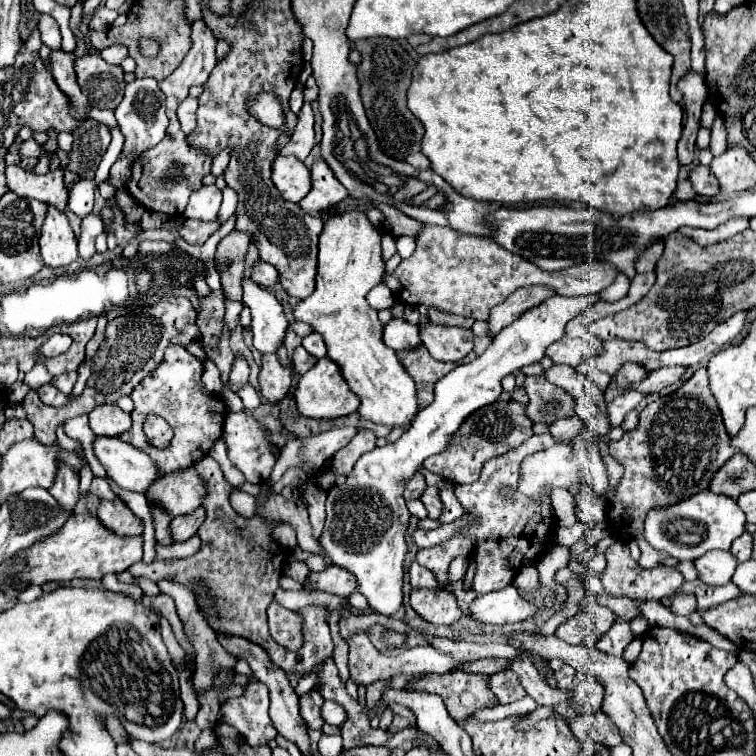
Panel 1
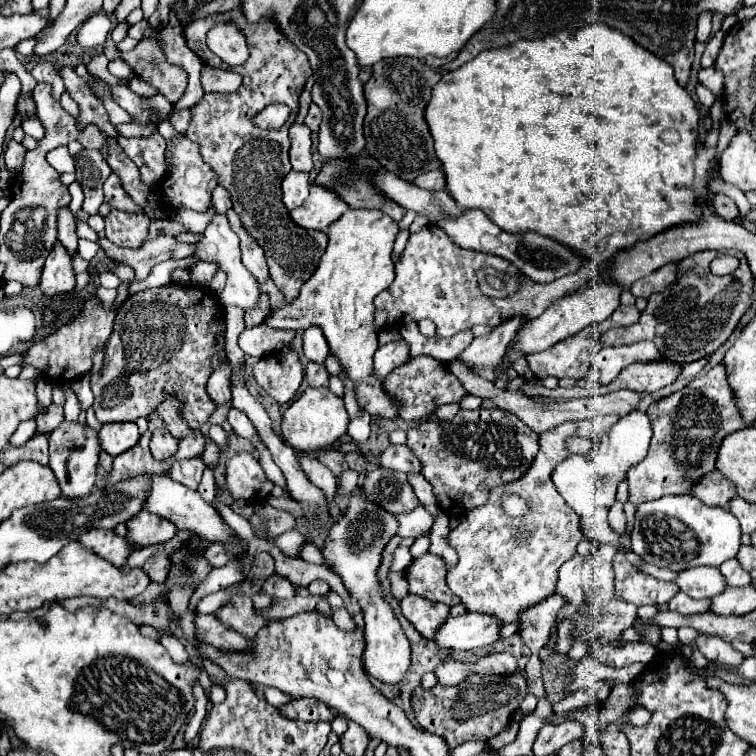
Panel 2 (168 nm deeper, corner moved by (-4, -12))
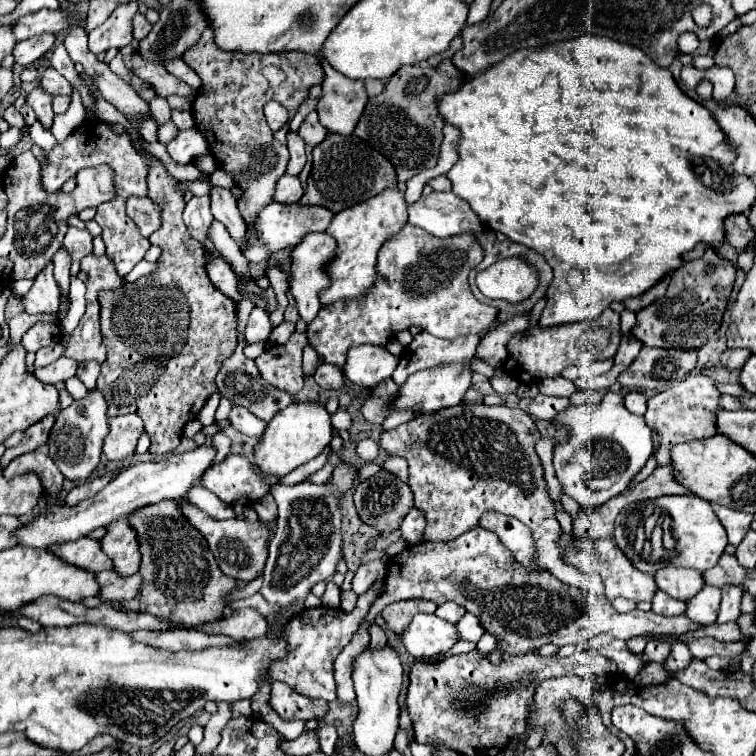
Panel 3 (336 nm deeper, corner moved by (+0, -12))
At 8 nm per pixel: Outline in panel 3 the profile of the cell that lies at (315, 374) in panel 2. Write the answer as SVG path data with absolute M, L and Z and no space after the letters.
M322 364L316 374L314 380L318 386L322 386L324 390L340 390L344 386L344 374L342 368L336 368L334 364Z

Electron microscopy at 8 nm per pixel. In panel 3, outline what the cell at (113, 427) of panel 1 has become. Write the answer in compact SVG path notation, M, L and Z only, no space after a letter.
M136 414L110 418L110 432L104 440L104 456L108 460L124 460L132 456L142 432L144 422Z

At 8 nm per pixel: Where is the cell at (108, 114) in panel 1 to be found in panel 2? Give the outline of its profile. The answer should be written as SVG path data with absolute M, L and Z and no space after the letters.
M118 124L114 126L118 136L150 136L154 130L152 128L142 128L142 126L136 126L136 124Z

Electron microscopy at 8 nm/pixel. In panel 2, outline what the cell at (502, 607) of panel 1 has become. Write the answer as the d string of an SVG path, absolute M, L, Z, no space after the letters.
M468 612L458 618L448 618L442 628L436 632L434 640L438 646L452 650L472 650L484 648L500 640L502 632L500 620L482 612Z

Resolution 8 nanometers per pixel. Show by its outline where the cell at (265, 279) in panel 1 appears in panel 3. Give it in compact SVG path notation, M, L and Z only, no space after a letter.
M212 186L210 188L210 210L212 210L212 216L228 228L230 236L238 244L244 244L246 226L244 226L244 218L240 216L236 208L236 198L232 196L232 192L220 186Z

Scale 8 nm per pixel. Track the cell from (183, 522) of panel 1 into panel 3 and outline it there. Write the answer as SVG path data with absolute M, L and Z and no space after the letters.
M108 570L108 572L96 574L96 582L100 584L98 598L102 602L126 602L126 600L132 600L140 592L142 578L140 574L120 578L116 572Z

